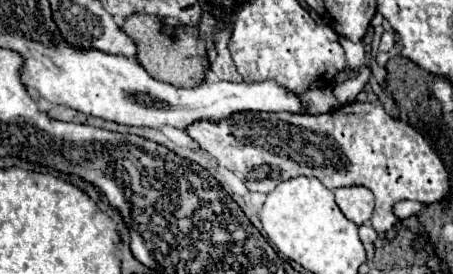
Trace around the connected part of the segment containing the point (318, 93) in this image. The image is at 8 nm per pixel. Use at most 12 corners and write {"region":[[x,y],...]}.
{"region":[[330,87],[302,93],[300,105],[310,115],[338,107]]}

